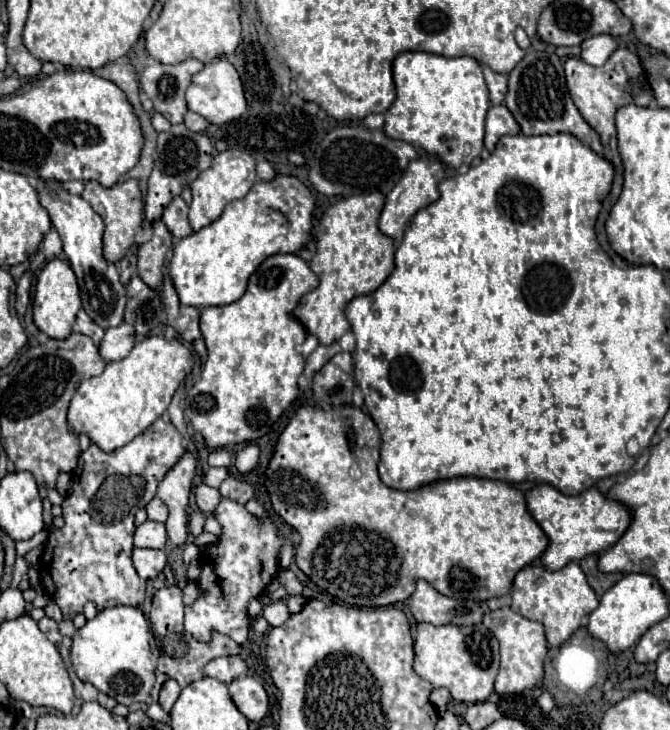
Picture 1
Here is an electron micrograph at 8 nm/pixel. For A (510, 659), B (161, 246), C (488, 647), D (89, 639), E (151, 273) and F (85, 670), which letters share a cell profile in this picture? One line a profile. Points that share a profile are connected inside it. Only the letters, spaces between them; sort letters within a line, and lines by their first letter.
A
B E
C
D F

